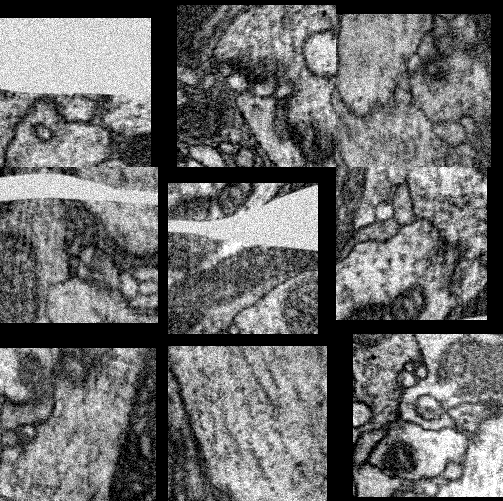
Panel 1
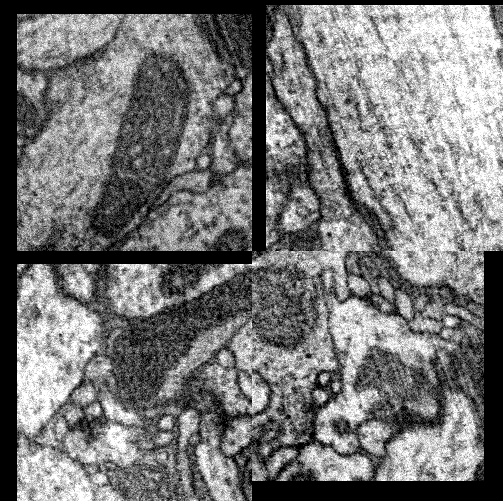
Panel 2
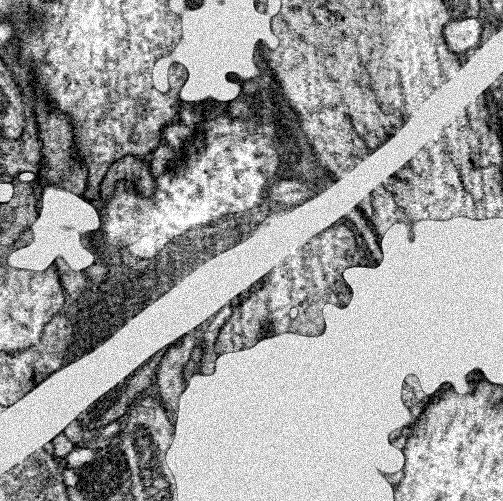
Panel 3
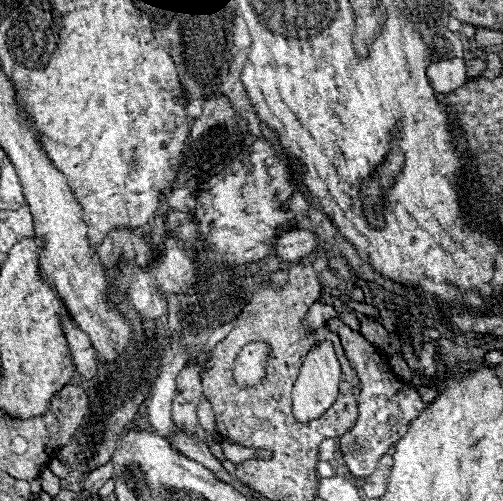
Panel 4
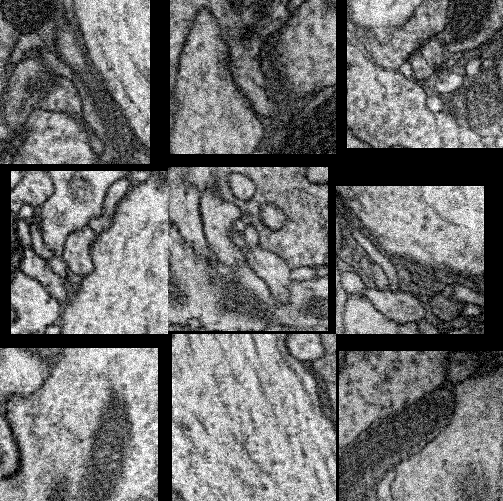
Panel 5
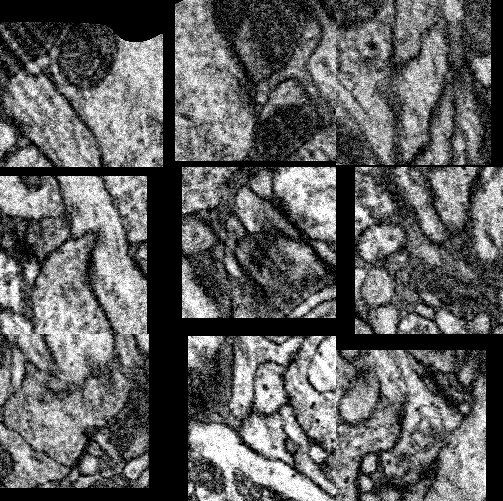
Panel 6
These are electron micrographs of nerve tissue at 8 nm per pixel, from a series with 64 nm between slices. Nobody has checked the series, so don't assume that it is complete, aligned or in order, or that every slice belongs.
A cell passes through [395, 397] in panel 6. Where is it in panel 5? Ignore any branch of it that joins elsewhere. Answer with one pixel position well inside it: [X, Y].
[447, 489]

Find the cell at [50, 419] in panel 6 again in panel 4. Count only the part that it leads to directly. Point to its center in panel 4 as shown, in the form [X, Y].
[23, 448]

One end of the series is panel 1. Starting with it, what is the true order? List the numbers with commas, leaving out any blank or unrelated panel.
1, 2, 5, 3, 4, 6

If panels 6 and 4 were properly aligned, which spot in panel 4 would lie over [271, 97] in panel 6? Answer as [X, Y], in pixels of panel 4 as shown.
[207, 107]

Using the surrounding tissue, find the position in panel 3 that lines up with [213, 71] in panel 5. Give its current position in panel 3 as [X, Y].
[21, 241]

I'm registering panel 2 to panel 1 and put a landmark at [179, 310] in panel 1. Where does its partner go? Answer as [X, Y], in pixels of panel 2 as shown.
[169, 338]

